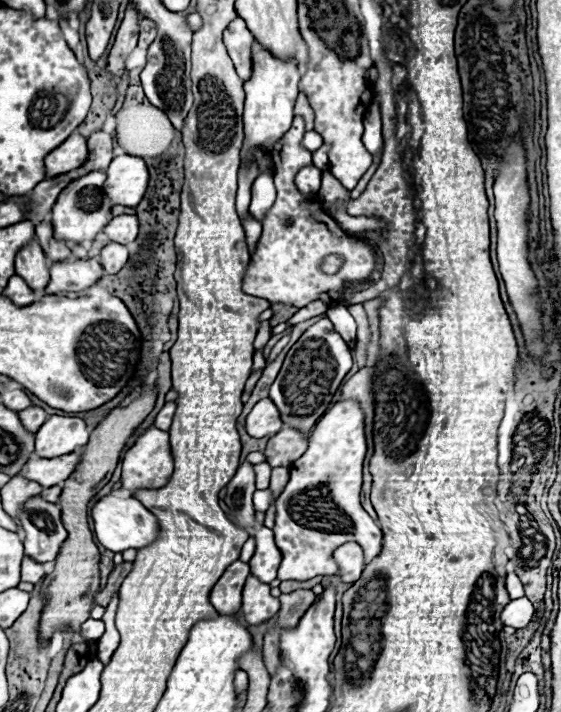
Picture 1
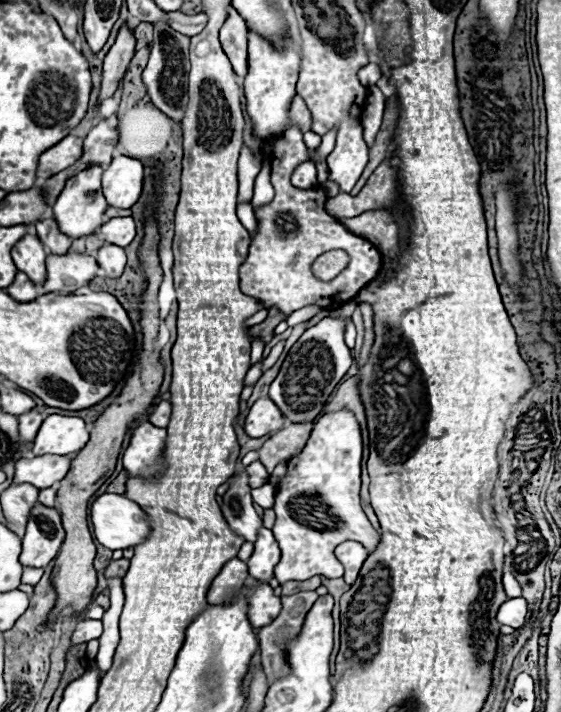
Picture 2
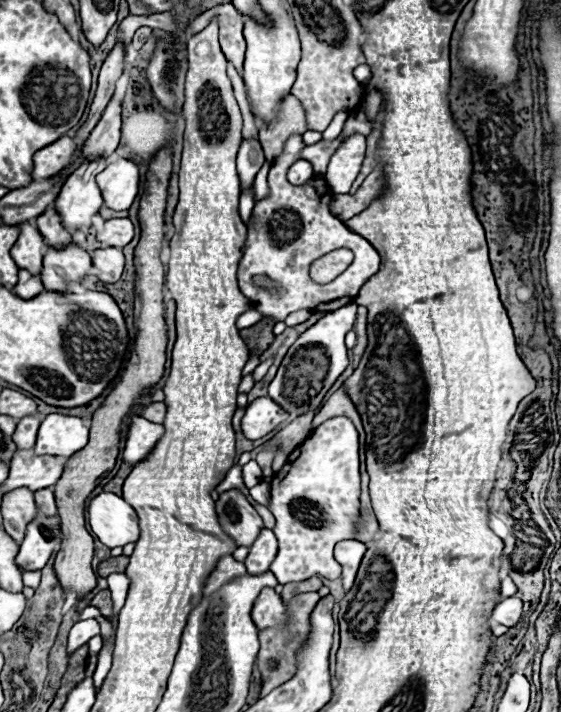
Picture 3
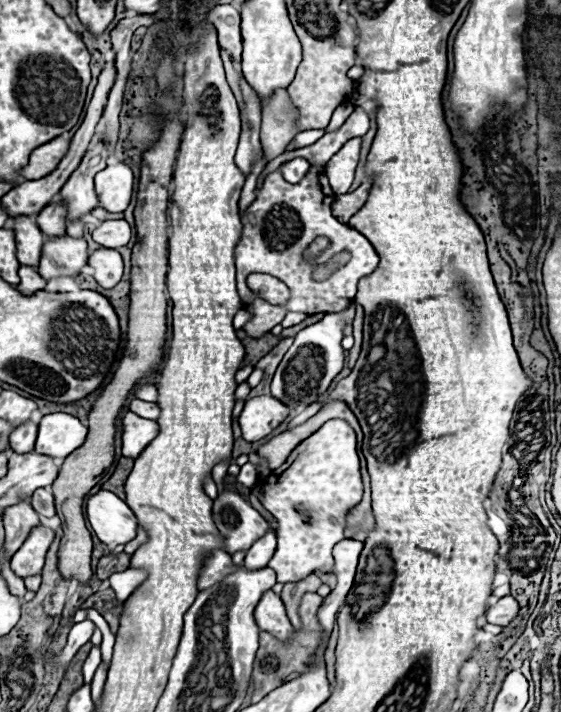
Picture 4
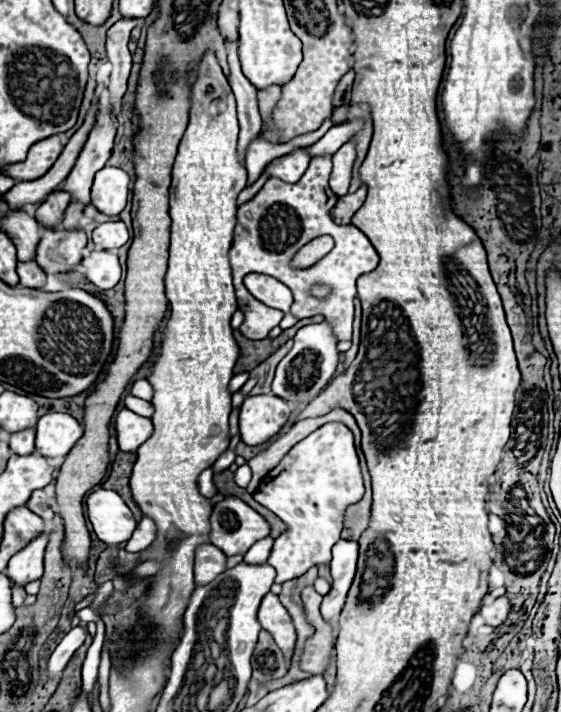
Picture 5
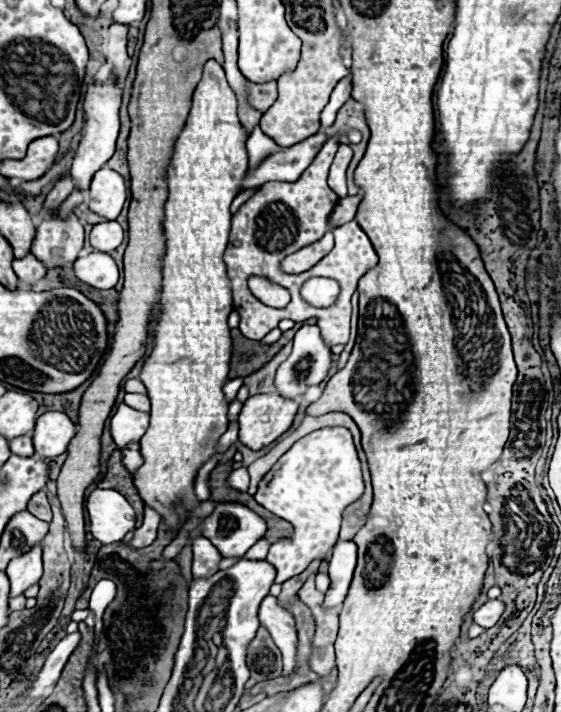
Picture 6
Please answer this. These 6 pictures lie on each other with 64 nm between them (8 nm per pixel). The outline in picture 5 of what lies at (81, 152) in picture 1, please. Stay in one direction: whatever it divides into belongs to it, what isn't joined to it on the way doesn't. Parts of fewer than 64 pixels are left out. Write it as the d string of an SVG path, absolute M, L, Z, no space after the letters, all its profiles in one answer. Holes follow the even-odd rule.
M50 136L46 140L40 140L36 144L32 144L32 148L28 150L28 158L24 162L18 164L10 164L2 168L4 176L10 176L14 180L36 180L40 176L44 176L52 164L56 162L56 158L62 152L62 144L58 136Z

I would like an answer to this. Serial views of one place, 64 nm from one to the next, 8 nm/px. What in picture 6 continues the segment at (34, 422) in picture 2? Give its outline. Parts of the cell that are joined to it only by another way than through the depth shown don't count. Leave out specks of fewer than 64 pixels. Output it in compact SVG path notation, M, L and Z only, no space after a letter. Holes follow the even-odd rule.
M32 434L14 438L14 440L10 442L10 450L12 450L12 454L16 454L16 456L32 456L32 454L34 454L34 448L32 448Z

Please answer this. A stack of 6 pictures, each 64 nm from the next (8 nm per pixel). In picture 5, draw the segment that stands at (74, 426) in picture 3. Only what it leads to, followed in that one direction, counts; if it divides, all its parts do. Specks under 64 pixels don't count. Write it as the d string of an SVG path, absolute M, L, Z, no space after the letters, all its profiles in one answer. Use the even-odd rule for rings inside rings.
M44 414L36 424L36 452L46 458L66 456L82 434L84 428L70 414Z

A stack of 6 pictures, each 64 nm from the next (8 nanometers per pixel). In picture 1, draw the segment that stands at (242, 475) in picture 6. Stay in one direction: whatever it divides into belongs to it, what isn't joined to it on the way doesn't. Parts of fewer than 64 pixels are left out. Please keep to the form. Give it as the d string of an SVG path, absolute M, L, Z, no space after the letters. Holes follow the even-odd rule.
M260 462L260 464L254 464L254 474L256 474L256 488L258 490L264 490L268 488L270 484L270 466L266 462Z

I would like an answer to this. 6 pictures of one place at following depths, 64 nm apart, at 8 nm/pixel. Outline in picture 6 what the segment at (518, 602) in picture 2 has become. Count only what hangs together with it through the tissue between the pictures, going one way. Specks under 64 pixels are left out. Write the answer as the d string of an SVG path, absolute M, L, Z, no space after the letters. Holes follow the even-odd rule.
M488 600L478 610L472 612L472 620L482 628L492 628L504 612L504 604L500 600Z

